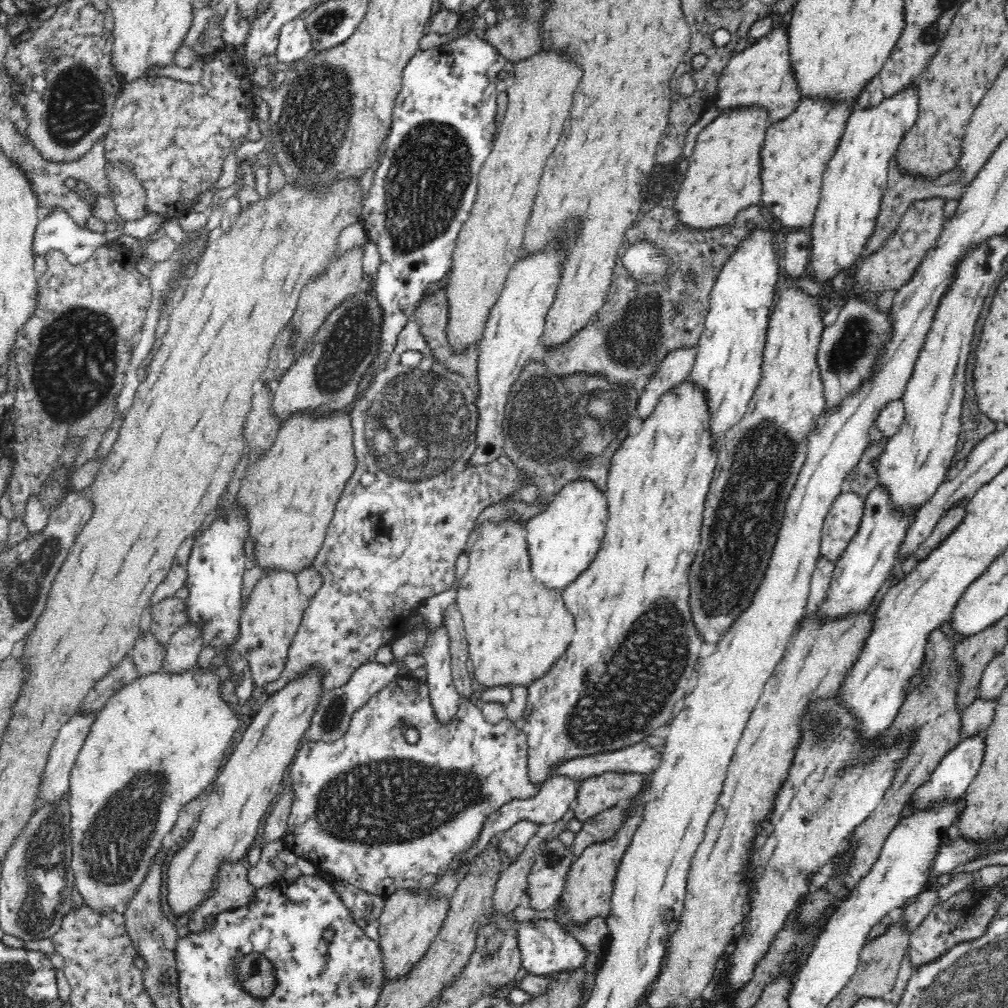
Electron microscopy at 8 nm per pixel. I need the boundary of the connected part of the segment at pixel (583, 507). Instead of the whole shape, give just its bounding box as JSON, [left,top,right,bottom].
[525,478,609,593]

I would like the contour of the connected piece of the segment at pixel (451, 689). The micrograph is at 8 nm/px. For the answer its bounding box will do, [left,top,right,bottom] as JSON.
[422,628,464,725]

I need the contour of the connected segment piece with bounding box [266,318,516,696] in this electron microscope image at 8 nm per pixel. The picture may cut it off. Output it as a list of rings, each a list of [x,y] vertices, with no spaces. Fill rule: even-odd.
[[[410,318],[408,322],[406,322],[406,326],[402,328],[400,334],[397,336],[397,343],[394,352],[392,352],[392,354],[390,355],[389,362],[386,363],[386,367],[380,373],[378,380],[376,380],[376,384],[374,384],[374,386],[370,388],[368,394],[364,394],[364,396],[359,399],[356,404],[354,404],[354,408],[352,408],[352,411],[350,413],[350,418],[352,418],[352,427],[354,430],[354,457],[356,457],[356,464],[352,476],[348,478],[346,486],[344,486],[344,490],[342,494],[340,494],[340,499],[336,502],[332,518],[330,518],[330,522],[328,522],[328,526],[326,528],[322,546],[320,546],[320,548],[318,549],[318,552],[316,553],[316,558],[313,562],[313,565],[324,575],[324,584],[322,585],[322,588],[320,588],[320,590],[318,590],[318,592],[314,594],[314,596],[311,596],[309,599],[305,599],[304,601],[305,606],[302,622],[300,622],[296,637],[294,638],[294,641],[292,642],[292,645],[289,648],[285,669],[283,670],[283,673],[280,675],[280,678],[278,680],[275,680],[274,682],[271,682],[269,685],[266,686],[266,691],[269,696],[271,696],[276,691],[282,690],[287,684],[297,681],[298,679],[303,679],[308,675],[318,675],[318,683],[320,683],[320,686],[318,687],[320,687],[320,691],[322,692],[332,690],[332,688],[336,688],[336,686],[342,686],[342,684],[344,684],[344,682],[346,682],[346,680],[350,678],[350,674],[352,674],[353,670],[356,670],[356,666],[360,666],[360,664],[364,664],[364,662],[372,662],[376,660],[376,648],[382,647],[384,644],[387,643],[392,643],[403,636],[402,632],[408,627],[407,621],[409,620],[409,617],[414,614],[415,609],[420,606],[420,604],[426,598],[434,596],[435,594],[440,594],[440,592],[448,590],[448,588],[450,588],[450,586],[454,584],[454,578],[456,578],[456,569],[454,567],[454,563],[456,562],[456,560],[458,560],[458,555],[463,552],[464,546],[468,544],[468,536],[470,536],[470,532],[474,530],[474,524],[476,525],[476,518],[478,518],[478,516],[480,516],[480,513],[486,508],[493,506],[495,503],[498,503],[509,492],[509,490],[512,490],[512,488],[514,488],[512,478],[516,476],[516,469],[514,469],[515,465],[505,453],[500,455],[494,462],[491,462],[489,465],[468,467],[467,469],[466,467],[464,467],[464,464],[468,462],[468,458],[472,456],[472,452],[474,452],[474,448],[476,448],[477,445],[475,443],[477,430],[475,394],[476,392],[472,390],[471,384],[468,382],[468,379],[466,379],[466,377],[464,377],[462,374],[446,369],[442,363],[435,359],[432,349],[427,346],[427,340],[424,338],[424,335],[420,330],[418,322],[416,322],[416,319]],[[406,350],[419,350],[420,356],[422,356],[422,360],[420,360],[420,363],[416,364],[416,366],[406,366],[406,364],[402,364],[402,356],[408,356],[408,354],[404,354],[404,351]],[[366,471],[371,471],[372,473],[375,473],[375,476],[377,476],[376,483],[369,487],[364,487],[360,483],[360,476],[362,476],[362,474],[364,474],[364,472]]]

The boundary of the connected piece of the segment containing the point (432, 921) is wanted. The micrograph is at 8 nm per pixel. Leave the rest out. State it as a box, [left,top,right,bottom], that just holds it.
[376,889,449,984]

